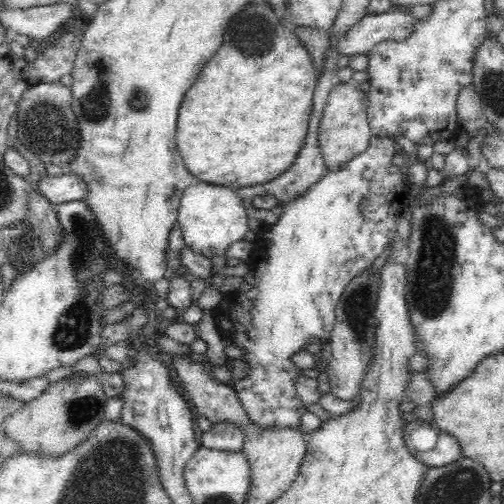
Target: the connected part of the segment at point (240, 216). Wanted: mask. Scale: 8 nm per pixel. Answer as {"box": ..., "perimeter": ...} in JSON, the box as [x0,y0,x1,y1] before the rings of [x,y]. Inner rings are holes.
{"box":[177,181,252,258],"perimeter":[[[204,181],[192,184],[183,193],[177,223],[181,226],[183,239],[192,251],[205,258],[223,256],[230,244],[244,239],[252,231],[245,203],[236,189]]]}

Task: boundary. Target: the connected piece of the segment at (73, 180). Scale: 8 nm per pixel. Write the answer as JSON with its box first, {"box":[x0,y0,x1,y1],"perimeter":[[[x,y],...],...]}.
{"box":[40,172,88,205],"perimeter":[[[63,172],[62,176],[53,178],[48,174],[40,180],[40,193],[53,205],[83,200],[88,194],[88,185],[83,176],[72,172]]]}

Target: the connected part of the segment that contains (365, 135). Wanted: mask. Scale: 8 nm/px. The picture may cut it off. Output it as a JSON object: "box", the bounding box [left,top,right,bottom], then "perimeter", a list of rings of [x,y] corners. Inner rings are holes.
{"box":[318,81,373,171],"perimeter":[[[337,81],[332,87],[318,130],[318,143],[322,149],[324,163],[330,171],[338,170],[354,155],[369,148],[369,140],[373,135],[368,121],[368,108],[367,93],[354,82]]]}

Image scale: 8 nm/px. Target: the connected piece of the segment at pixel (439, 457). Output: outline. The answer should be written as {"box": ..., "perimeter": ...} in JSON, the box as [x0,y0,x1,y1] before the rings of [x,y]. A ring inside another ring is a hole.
{"box":[409,420,463,467],"perimeter":[[[434,420],[429,424],[438,432],[438,444],[432,450],[428,450],[428,452],[420,452],[420,450],[409,451],[426,464],[426,466],[430,467],[444,467],[462,458],[463,452],[459,440],[456,440],[454,436],[438,428]]]}

